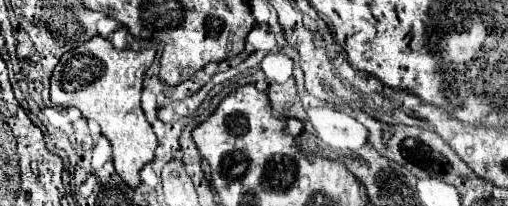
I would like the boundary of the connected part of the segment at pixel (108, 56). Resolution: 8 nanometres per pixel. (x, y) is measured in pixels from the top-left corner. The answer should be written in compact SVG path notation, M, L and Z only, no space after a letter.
M94 36L80 48L62 56L64 62L54 68L50 78L50 100L56 106L74 106L78 108L86 120L98 122L102 134L112 144L112 164L116 174L130 188L140 184L140 170L144 164L152 162L154 150L158 146L152 126L148 124L142 108L140 108L140 92L142 78L148 66L152 64L156 52L154 50L116 50L106 38Z

